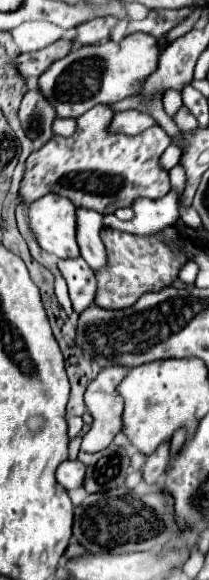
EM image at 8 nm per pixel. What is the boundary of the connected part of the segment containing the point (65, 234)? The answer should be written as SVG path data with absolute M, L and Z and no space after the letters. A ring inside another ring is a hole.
M47 194L29 204L31 228L43 250L59 258L79 258L77 208L69 198Z

